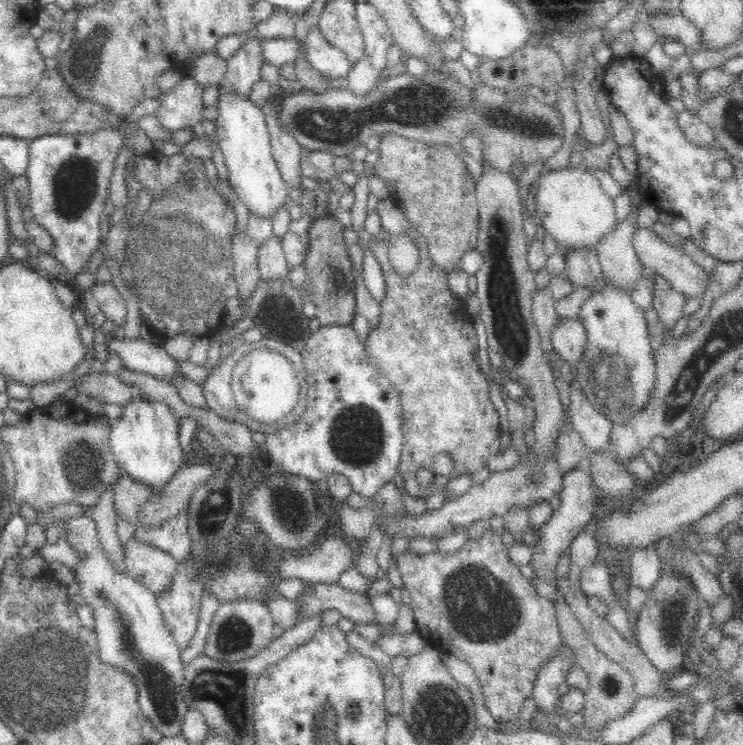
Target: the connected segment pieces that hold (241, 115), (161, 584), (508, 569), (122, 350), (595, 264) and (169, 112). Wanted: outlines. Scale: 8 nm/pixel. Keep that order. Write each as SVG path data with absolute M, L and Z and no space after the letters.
M232 91L219 95L217 105L216 146L224 156L233 190L236 191L238 199L248 207L250 215L274 218L280 207L289 201L289 188L282 180L272 156L270 133L261 105L248 99L248 95Z
M131 537L124 546L127 572L155 595L163 593L172 580L178 562L169 552Z
M492 530L484 531L482 536L478 538L469 538L468 542L456 552L448 551L447 549L446 552L433 550L427 554L419 554L416 551L406 551L396 554L393 560L393 578L397 582L402 583L402 586L407 589L411 596L411 603L409 605L411 606L411 614L413 614L415 618L415 630L423 636L427 644L432 646L432 648L446 650L447 654L452 654L452 656L467 662L470 667L474 669L474 673L476 673L476 677L482 688L482 693L484 693L485 707L496 722L510 722L510 720L518 718L523 712L526 702L532 698L538 669L542 664L547 663L547 660L550 660L550 657L561 649L563 640L559 631L557 618L555 617L556 609L553 603L540 596L540 594L536 592L536 588L533 586L532 582L522 575L520 566L512 563L510 557L508 557L508 547L502 542L501 533Z
M111 335L107 338L106 344L110 356L117 354L124 368L150 374L158 380L166 380L169 383L178 376L184 377L180 373L178 362L165 352L160 343L149 344L141 339L116 340Z
M595 248L565 250L564 259L565 279L568 279L574 288L588 287L591 289L591 295L598 294L606 288Z
M184 75L170 93L161 95L161 104L155 112L162 128L168 132L194 128L203 119L203 86Z

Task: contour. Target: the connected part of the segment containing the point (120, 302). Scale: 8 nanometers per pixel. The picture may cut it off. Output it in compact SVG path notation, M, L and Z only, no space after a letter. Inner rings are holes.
M111 281L95 284L92 288L92 295L97 302L97 306L106 316L106 320L114 322L114 330L124 328L126 324L126 303L120 292Z

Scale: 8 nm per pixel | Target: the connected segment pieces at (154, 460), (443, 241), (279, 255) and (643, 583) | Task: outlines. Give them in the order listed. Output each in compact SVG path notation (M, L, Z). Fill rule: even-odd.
M142 397L132 399L122 408L122 414L111 422L109 447L115 456L122 472L146 484L153 491L153 496L160 494L164 486L177 470L184 466L182 447L178 440L180 417L168 404L160 400L156 402Z
M396 133L382 134L378 146L379 159L375 165L375 176L386 182L395 182L397 189L390 199L399 202L405 209L407 220L417 229L417 236L427 241L430 259L444 273L456 270L461 257L475 251L479 238L479 207L476 197L476 182L468 173L467 164L457 149L450 146L434 146L419 140L402 138Z
M273 235L259 248L257 262L262 282L270 282L270 280L276 280L276 278L286 278L290 272L282 242L278 236Z
M654 547L635 550L630 556L630 586L651 590L663 568L663 562Z

